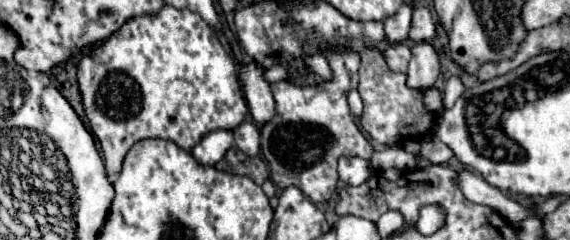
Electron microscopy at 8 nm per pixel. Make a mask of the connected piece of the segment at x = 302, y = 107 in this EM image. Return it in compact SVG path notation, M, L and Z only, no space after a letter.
M338 50L328 58L332 78L316 86L298 86L292 82L272 84L276 98L276 114L260 130L262 156L270 166L272 182L278 188L298 186L312 202L326 202L338 184L338 160L342 156L358 156L370 160L374 148L360 132L348 110L348 92L358 88L360 54L354 50Z

